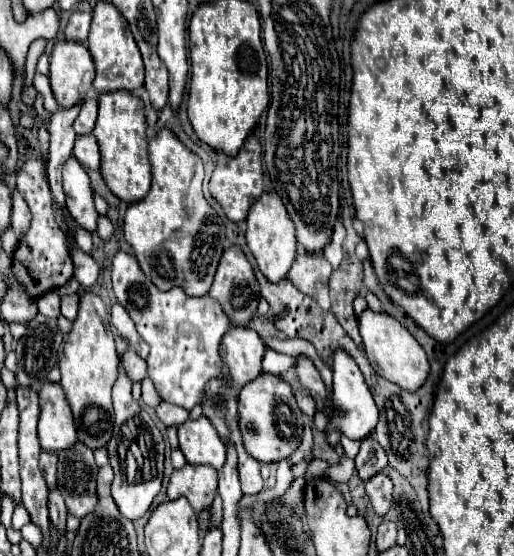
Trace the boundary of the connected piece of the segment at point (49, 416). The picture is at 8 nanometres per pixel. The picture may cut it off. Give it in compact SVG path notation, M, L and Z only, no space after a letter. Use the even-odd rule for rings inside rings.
M45 383L39 391L39 443L47 453L59 453L77 443L75 421L59 383Z

